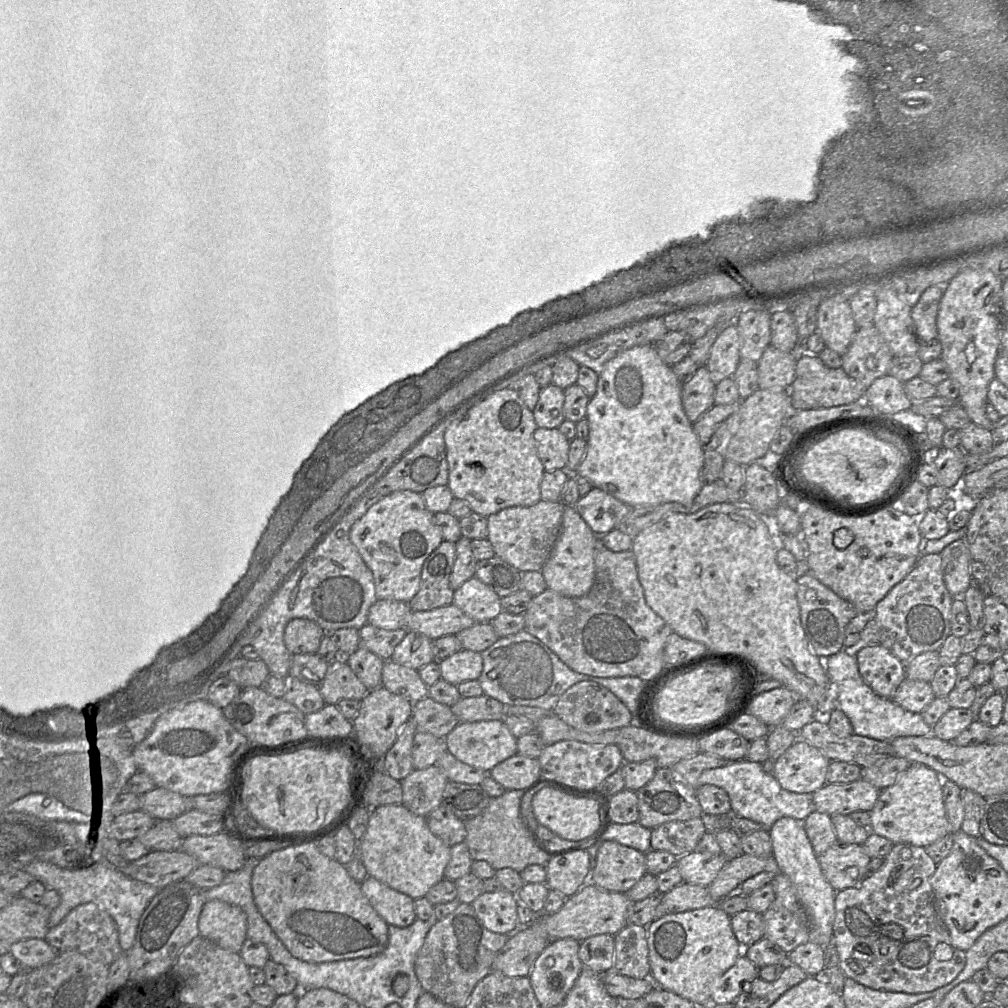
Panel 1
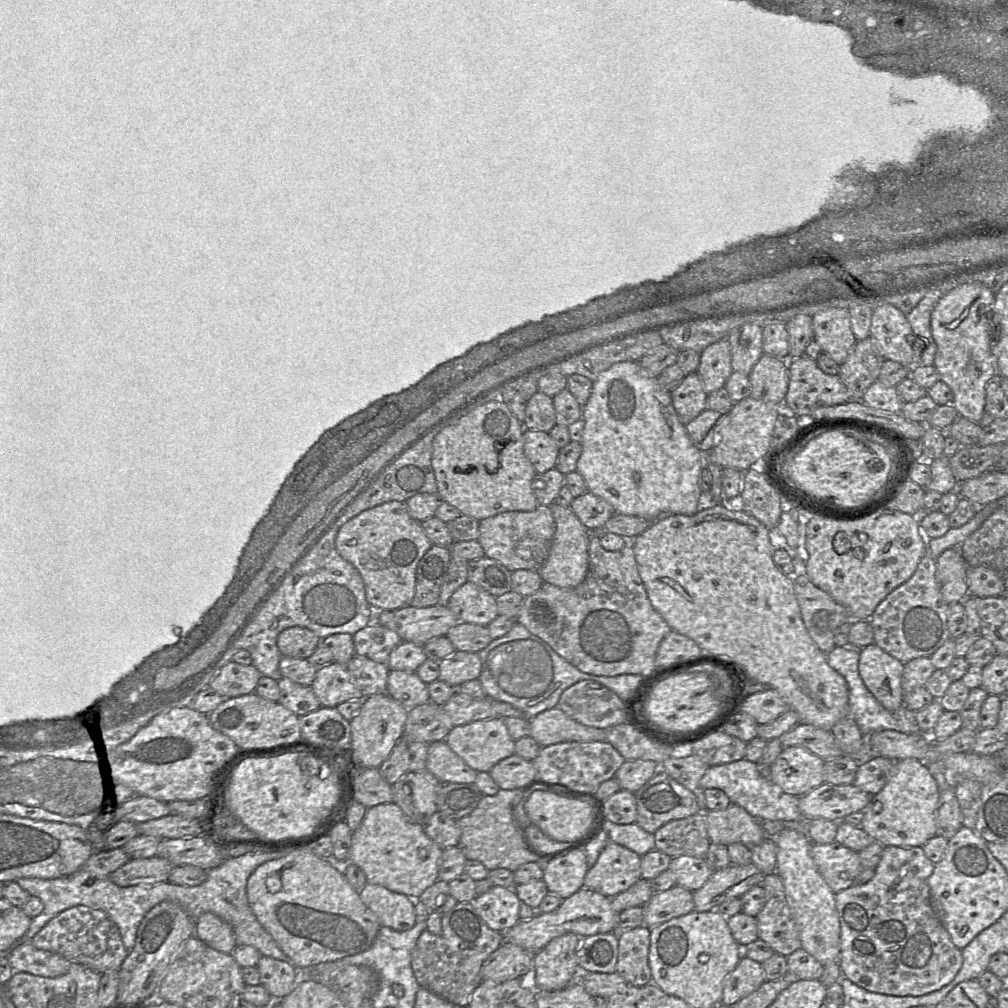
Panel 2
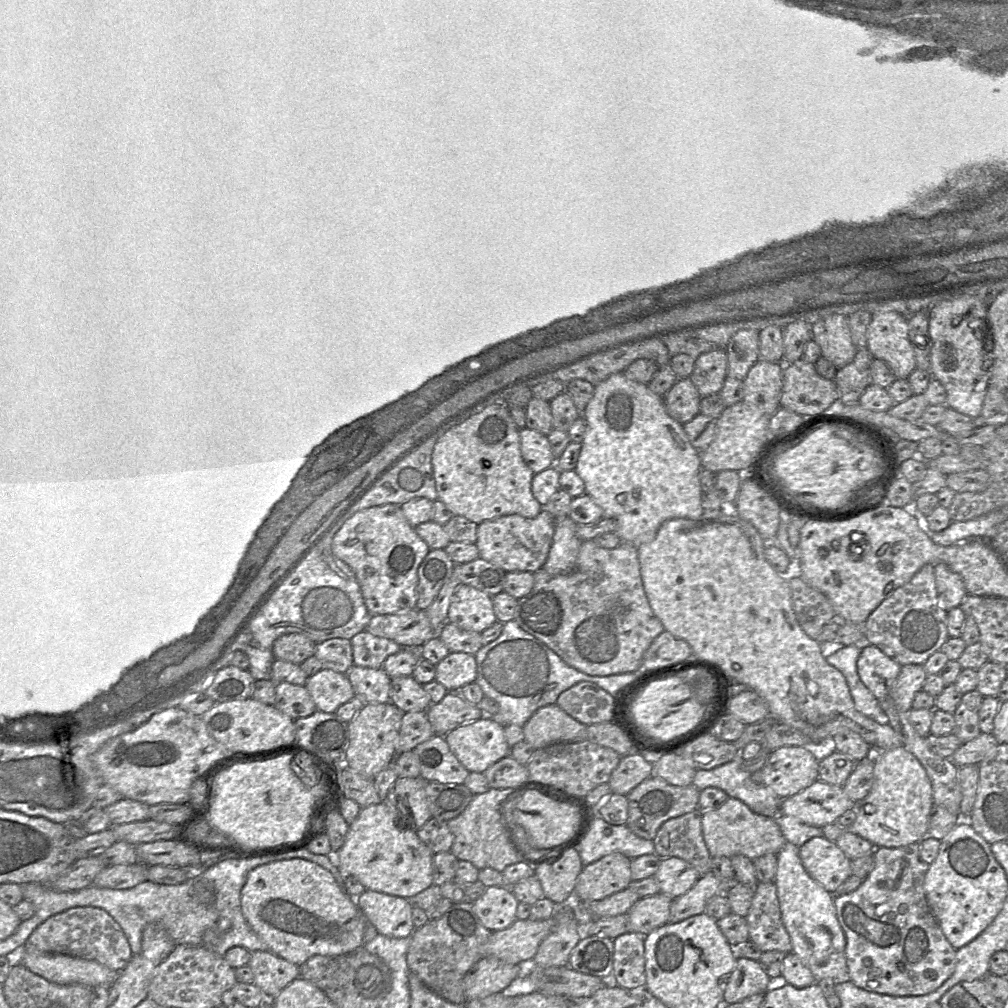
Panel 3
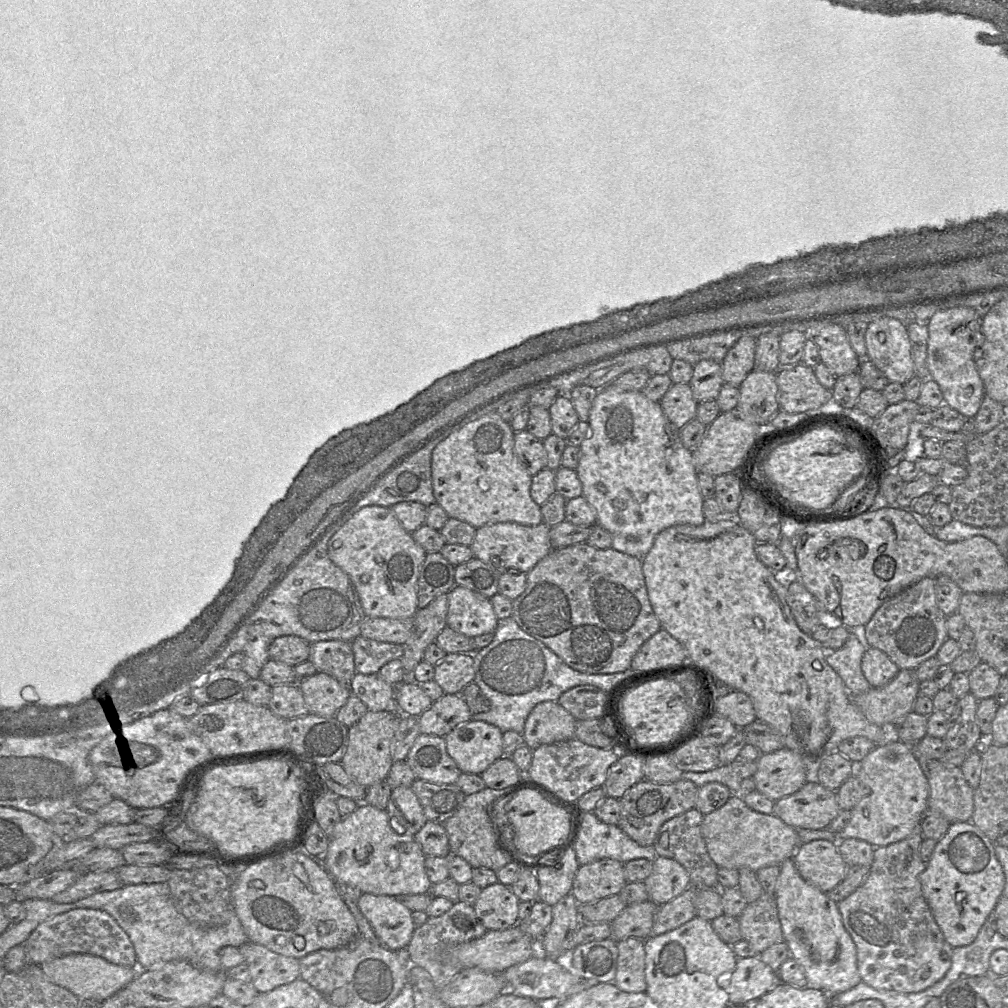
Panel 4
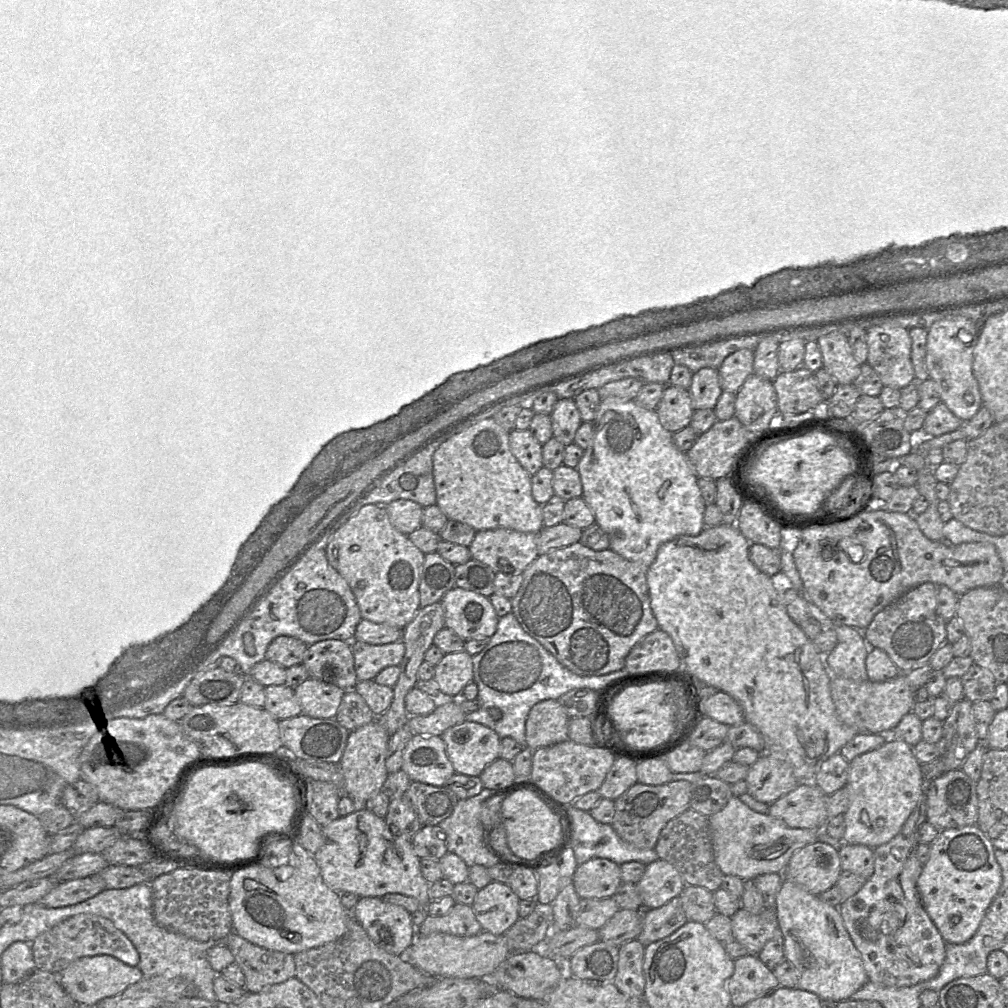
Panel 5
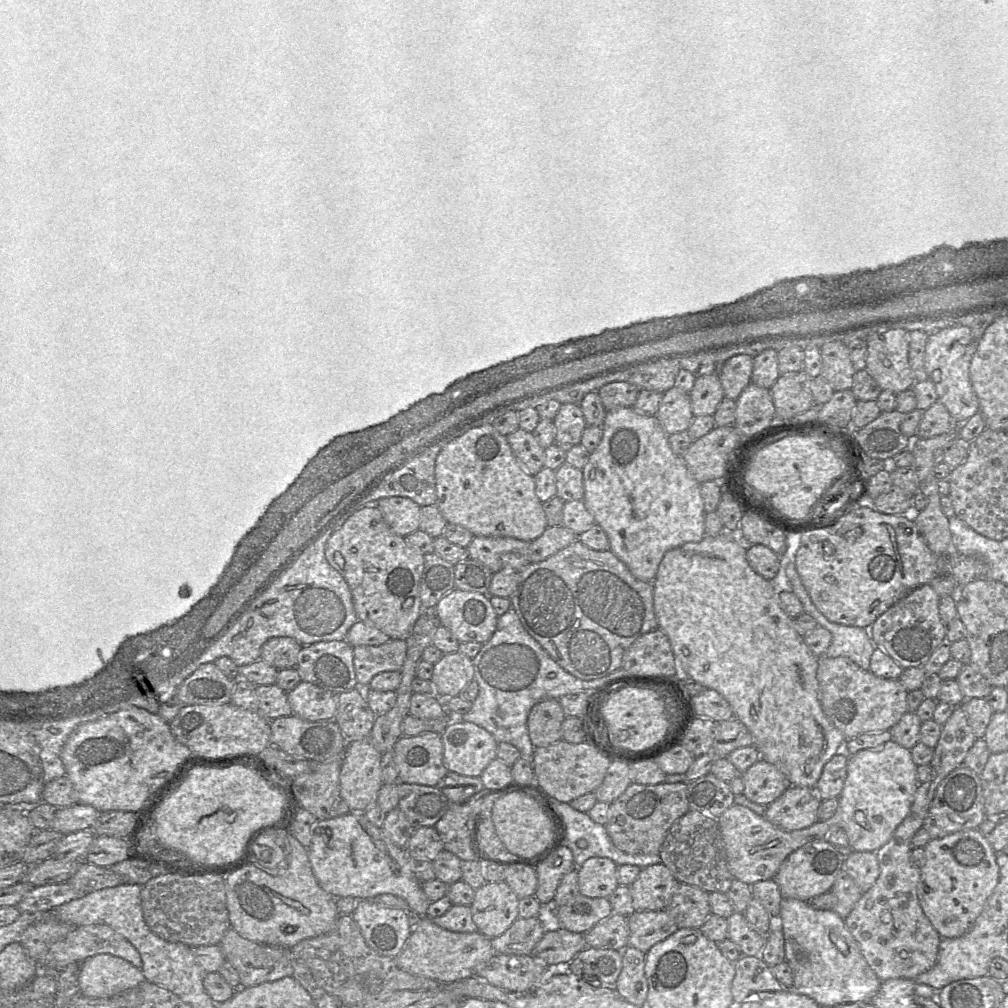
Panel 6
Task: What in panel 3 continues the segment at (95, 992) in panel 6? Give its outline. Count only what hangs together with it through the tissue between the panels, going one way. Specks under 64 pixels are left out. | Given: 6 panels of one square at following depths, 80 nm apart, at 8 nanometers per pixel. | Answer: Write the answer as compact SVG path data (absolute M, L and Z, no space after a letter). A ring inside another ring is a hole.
M25 949L20 963L46 980L61 985L111 986L119 974L94 960L65 954L34 953Z

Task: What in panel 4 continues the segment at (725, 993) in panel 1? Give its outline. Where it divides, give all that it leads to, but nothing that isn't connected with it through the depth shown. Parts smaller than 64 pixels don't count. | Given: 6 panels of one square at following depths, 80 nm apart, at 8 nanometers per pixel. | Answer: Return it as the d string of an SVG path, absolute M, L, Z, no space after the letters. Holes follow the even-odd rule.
M759 957L737 959L736 967L726 979L729 1005L752 1005L780 982L776 972L763 963Z

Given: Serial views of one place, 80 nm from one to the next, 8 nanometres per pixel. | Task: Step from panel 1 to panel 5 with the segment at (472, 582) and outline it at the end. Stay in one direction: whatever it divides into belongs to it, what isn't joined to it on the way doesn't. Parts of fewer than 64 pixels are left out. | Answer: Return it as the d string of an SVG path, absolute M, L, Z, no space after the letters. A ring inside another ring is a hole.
M455 586L444 594L440 602L445 611L445 627L453 630L464 641L491 638L496 632L499 617L488 597Z

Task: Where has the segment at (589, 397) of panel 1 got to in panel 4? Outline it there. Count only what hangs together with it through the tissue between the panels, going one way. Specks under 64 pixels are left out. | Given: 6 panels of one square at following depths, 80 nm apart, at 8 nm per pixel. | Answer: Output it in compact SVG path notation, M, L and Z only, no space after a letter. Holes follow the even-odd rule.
M608 385L599 389L590 409L588 424L590 432L580 445L580 458L576 468L577 476L582 484L582 496L596 512L596 524L608 531L612 536L613 549L637 558L643 558L651 549L656 535L667 527L681 524L698 526L706 519L703 512L704 498L701 495L697 480L697 469L694 465L692 451L686 449L680 439L680 430L666 417L660 402L648 399L641 391L624 391Z

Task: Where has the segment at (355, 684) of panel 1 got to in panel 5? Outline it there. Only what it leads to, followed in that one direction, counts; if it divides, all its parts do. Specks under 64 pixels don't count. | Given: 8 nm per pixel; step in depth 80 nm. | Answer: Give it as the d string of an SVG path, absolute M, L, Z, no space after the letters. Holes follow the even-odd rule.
M308 678L294 689L302 713L311 718L335 718L346 691L320 681Z

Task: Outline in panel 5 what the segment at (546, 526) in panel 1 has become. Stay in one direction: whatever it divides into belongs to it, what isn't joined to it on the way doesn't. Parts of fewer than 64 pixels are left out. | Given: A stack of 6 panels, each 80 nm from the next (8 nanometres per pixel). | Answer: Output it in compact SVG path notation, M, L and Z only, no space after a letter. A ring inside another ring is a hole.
M507 528L476 532L469 548L471 558L491 568L494 573L522 575L539 556L537 533Z

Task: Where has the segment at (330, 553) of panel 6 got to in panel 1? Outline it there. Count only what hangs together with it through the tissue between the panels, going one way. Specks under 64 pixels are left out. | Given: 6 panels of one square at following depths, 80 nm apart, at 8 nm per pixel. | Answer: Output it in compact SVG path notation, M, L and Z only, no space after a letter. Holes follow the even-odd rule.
M402 492L394 497L384 499L373 505L359 520L353 524L342 538L342 550L345 554L362 570L368 571L373 579L376 601L390 601L399 603L409 603L409 601L417 594L420 587L420 575L424 561L429 554L442 542L440 532L432 524L432 516L434 514L424 509L422 501L422 493Z

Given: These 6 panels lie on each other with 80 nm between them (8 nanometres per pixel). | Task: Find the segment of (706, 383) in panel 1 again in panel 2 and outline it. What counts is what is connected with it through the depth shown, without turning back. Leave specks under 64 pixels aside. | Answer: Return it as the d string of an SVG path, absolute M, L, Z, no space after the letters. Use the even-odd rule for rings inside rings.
M697 372L686 375L680 385L670 394L672 405L684 425L706 409L708 394L705 392Z

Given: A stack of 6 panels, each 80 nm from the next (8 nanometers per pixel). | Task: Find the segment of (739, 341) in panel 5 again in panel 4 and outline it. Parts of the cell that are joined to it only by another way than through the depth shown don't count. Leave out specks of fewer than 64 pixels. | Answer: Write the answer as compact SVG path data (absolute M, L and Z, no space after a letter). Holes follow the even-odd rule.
M772 327L732 329L721 333L710 333L670 342L666 348L672 359L684 360L694 366L701 360L721 363L727 352L744 337L758 338L772 331Z

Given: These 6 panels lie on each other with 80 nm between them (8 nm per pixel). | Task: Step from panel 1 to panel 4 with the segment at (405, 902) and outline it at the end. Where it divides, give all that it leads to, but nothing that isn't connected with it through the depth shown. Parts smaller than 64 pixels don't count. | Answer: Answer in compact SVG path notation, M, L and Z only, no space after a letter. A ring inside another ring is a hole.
M362 893L357 901L376 941L394 952L404 952L415 930L411 911L395 897Z

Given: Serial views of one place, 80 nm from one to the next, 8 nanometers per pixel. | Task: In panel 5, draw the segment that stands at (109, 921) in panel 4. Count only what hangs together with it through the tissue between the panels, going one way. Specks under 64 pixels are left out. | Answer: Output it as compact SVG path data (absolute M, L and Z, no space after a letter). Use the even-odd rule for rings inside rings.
M87 913L72 916L40 934L31 943L31 948L36 968L54 974L82 957L110 955L129 966L138 966L140 960L139 953L129 938L109 919Z

